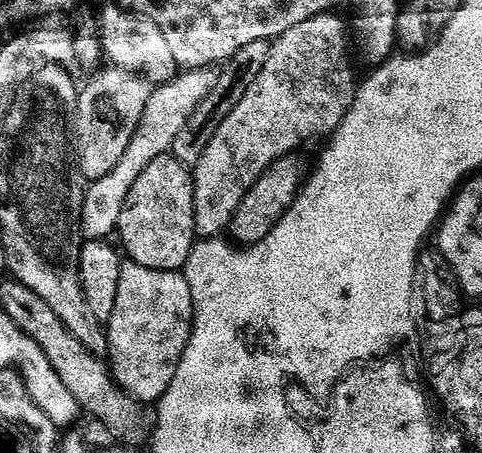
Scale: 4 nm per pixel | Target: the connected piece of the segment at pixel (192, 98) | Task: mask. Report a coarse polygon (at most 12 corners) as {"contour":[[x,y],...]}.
{"contour":[[212,69],[154,89],[121,162],[86,189],[83,234],[118,229],[133,182],[174,149]]}

